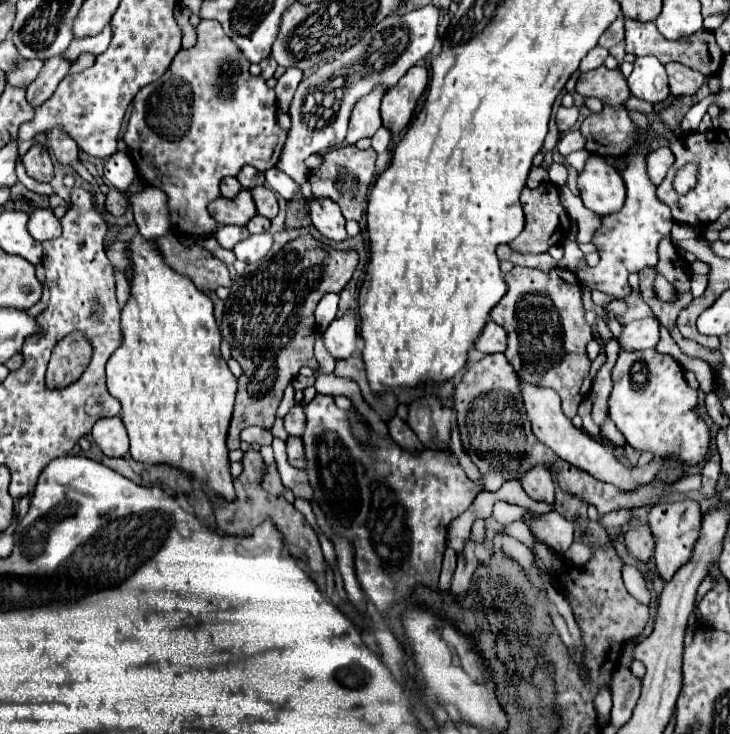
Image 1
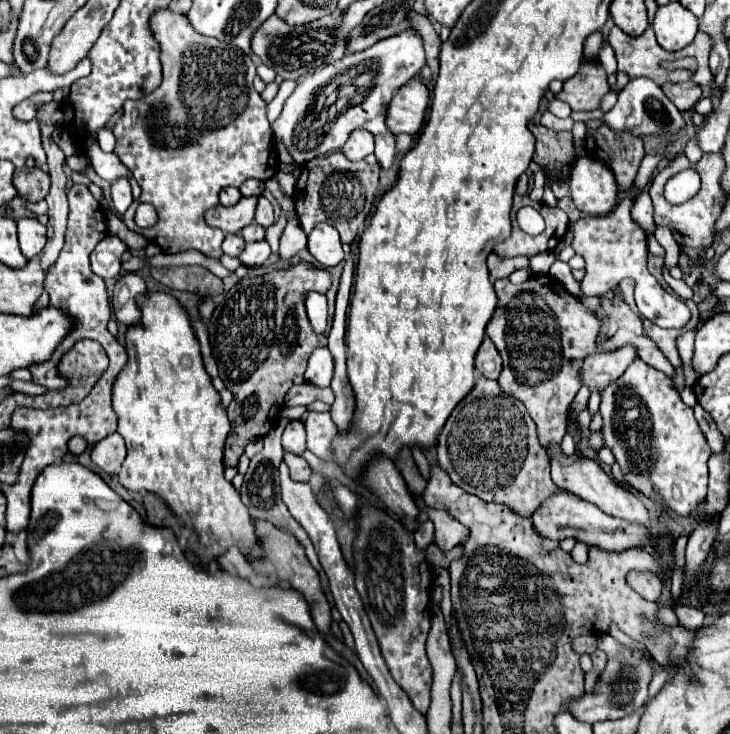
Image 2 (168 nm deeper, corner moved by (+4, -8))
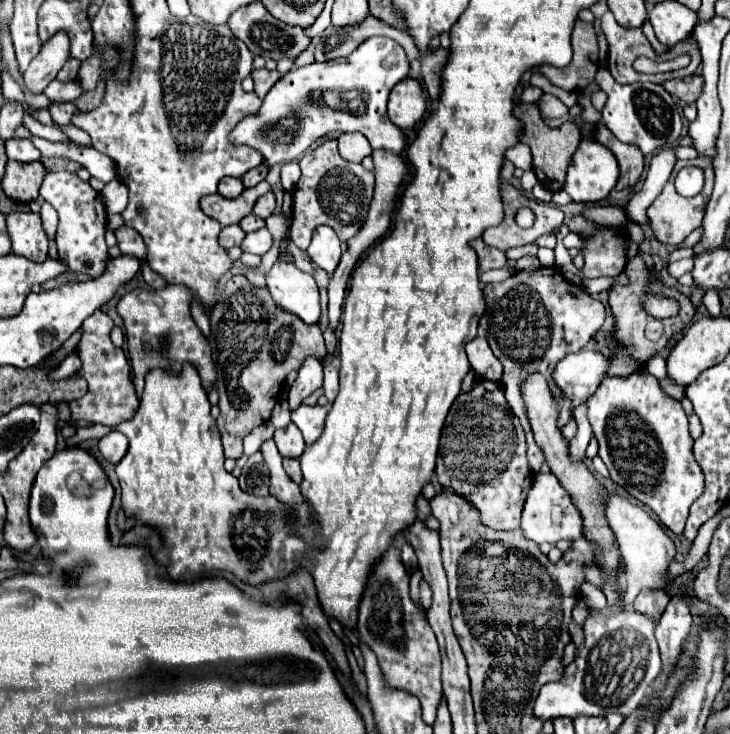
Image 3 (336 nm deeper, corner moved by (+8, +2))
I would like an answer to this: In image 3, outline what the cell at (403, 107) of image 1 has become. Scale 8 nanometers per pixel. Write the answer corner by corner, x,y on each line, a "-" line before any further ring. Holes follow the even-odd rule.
403,78
389,94
389,120
399,128
413,128
427,110
423,88
415,78

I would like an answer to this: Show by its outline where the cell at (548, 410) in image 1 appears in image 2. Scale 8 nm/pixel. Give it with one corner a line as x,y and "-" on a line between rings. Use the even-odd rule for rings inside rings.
555,446
553,448
553,460
551,460
551,480
555,482
557,488
563,488
563,490
595,504
605,514
613,514
613,518
621,518
621,520
627,520
631,524
639,524
639,526
649,528
649,514
647,514
647,508
641,504
641,500
633,498
631,490
625,490
623,486
615,484
609,478
609,474
605,474
603,468
595,460
577,458
577,456
567,458
561,454
561,448

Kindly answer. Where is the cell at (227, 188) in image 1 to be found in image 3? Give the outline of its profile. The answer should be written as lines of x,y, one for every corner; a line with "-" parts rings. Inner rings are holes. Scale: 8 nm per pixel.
223,178
219,182
219,194
225,196
225,198
235,198
243,190
245,190
245,186
243,186
243,182
239,178

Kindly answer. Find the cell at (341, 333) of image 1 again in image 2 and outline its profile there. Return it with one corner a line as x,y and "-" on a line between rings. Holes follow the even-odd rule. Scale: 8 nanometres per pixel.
327,348
313,350
313,354
309,358
309,366
303,376
305,382
319,386
319,388
325,388
325,386
329,386
331,376
333,376
333,358
331,358
329,350

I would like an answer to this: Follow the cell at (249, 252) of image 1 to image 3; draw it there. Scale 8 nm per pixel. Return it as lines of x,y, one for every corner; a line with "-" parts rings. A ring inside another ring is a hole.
261,228
261,230
251,232
251,234
245,236
245,240
243,240
243,244
241,244
241,250
263,256
263,254
271,248
271,244
273,244
273,238
271,238
269,230
267,230
267,228

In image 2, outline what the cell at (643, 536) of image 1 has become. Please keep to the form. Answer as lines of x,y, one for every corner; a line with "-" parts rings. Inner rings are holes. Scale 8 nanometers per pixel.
633,572
633,574
629,574
629,584
633,586
633,590
641,598
645,598
649,602
657,602
659,596
661,596
661,590
663,590
661,580
657,580
653,574
637,574
637,572

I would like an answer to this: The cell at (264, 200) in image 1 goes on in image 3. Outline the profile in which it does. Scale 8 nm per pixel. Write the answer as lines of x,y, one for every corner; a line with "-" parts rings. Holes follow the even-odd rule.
267,192
255,202
253,214
257,214
259,218
267,218
273,214
273,210
275,210
275,196
273,196
273,192

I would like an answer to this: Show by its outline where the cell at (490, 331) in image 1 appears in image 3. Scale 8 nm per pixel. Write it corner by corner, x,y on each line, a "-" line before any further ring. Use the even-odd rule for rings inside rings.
475,338
467,344
467,358
471,362
471,368
477,372
477,376
483,376
487,380
501,380
503,368
499,358
491,352
485,338

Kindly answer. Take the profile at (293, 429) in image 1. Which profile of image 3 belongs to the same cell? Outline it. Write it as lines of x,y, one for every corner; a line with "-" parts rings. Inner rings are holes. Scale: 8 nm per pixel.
291,422
289,426
285,428
279,428
275,430
275,436
273,436
279,452
283,456
289,456
289,458
299,458
305,450
305,440
301,436
301,430

